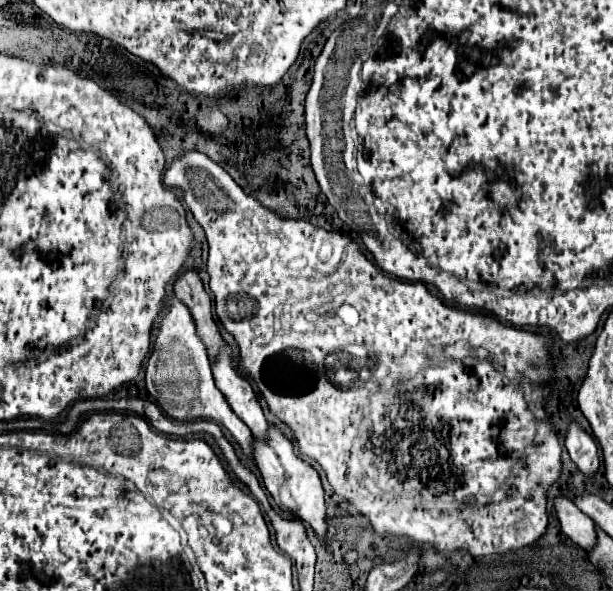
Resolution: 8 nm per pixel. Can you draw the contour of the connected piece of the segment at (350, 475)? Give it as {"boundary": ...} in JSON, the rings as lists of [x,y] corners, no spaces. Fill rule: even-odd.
{"boundary":[[[186,151],[186,153],[182,153],[182,155],[180,155],[180,157],[176,157],[176,159],[174,159],[174,161],[172,161],[172,165],[170,165],[170,167],[168,167],[168,169],[166,169],[166,173],[164,173],[164,185],[166,185],[166,187],[170,187],[170,189],[180,189],[180,191],[182,191],[182,195],[184,195],[184,203],[186,203],[186,205],[188,205],[188,209],[190,209],[190,211],[192,211],[192,215],[194,215],[194,219],[196,219],[196,221],[198,221],[198,223],[200,223],[200,225],[202,225],[202,229],[204,229],[204,233],[206,233],[206,239],[208,239],[208,245],[210,245],[210,255],[208,255],[208,263],[206,263],[206,265],[208,265],[208,273],[210,273],[210,289],[212,289],[212,293],[214,293],[214,301],[216,301],[216,315],[218,315],[218,317],[220,317],[220,321],[222,321],[222,325],[224,325],[224,329],[226,329],[226,331],[228,331],[228,333],[232,333],[232,335],[234,335],[234,339],[236,339],[236,341],[238,341],[238,345],[240,345],[240,355],[242,355],[242,367],[244,367],[244,369],[246,369],[246,371],[248,371],[248,373],[250,373],[250,375],[252,375],[252,379],[254,379],[254,381],[256,381],[256,385],[258,385],[258,389],[260,389],[260,393],[262,393],[262,397],[264,397],[264,399],[266,399],[266,401],[268,401],[268,407],[270,407],[270,411],[272,411],[272,413],[274,413],[274,415],[276,415],[276,417],[278,417],[278,419],[280,419],[280,421],[282,421],[282,423],[286,423],[286,425],[288,425],[288,427],[290,427],[290,429],[292,429],[292,431],[294,431],[294,437],[296,437],[296,439],[298,439],[298,449],[300,449],[300,453],[302,453],[302,455],[308,455],[308,457],[312,457],[312,459],[316,459],[316,461],[318,461],[318,463],[320,463],[320,467],[322,467],[322,469],[324,469],[324,471],[326,471],[326,475],[328,475],[328,481],[330,481],[330,485],[332,485],[332,489],[334,489],[334,493],[338,493],[338,495],[340,495],[340,497],[342,497],[342,499],[346,499],[346,501],[350,501],[350,503],[352,503],[352,505],[354,505],[354,507],[356,507],[356,511],[358,511],[358,513],[364,513],[364,515],[366,515],[366,517],[368,517],[368,519],[370,519],[370,523],[372,523],[372,527],[374,527],[374,531],[376,531],[376,533],[378,533],[378,535],[380,535],[380,537],[386,537],[386,535],[396,535],[396,537],[400,537],[400,539],[402,539],[402,543],[406,543],[406,545],[424,545],[424,543],[432,543],[432,545],[436,545],[436,549],[438,549],[438,551],[452,551],[452,549],[468,549],[468,551],[470,551],[470,553],[472,553],[472,555],[476,555],[476,557],[478,557],[478,555],[494,555],[494,553],[506,553],[506,551],[510,551],[510,549],[520,549],[520,547],[526,547],[526,545],[532,545],[532,543],[534,543],[534,541],[536,541],[536,539],[538,539],[538,537],[542,537],[542,535],[544,535],[544,531],[546,531],[546,525],[548,525],[548,515],[546,515],[546,489],[548,489],[548,487],[550,487],[550,485],[552,485],[552,483],[554,483],[554,481],[557,481],[557,479],[558,479],[558,478],[559,478],[559,477],[560,477],[560,475],[561,475],[561,471],[562,471],[562,462],[561,462],[561,453],[562,453],[562,448],[561,448],[561,445],[560,445],[560,443],[559,443],[559,440],[558,440],[558,435],[552,435],[552,433],[550,433],[550,435],[547,435],[547,436],[544,436],[544,437],[542,437],[542,434],[536,434],[536,419],[534,419],[534,415],[532,415],[532,413],[530,413],[530,411],[528,411],[528,403],[526,403],[526,399],[527,399],[527,401],[528,401],[528,402],[529,402],[529,403],[530,403],[530,404],[531,404],[531,403],[532,403],[532,404],[533,404],[533,403],[534,403],[534,414],[535,414],[535,417],[536,417],[536,418],[538,418],[538,419],[544,419],[544,414],[546,414],[546,411],[544,411],[544,399],[546,399],[546,397],[548,397],[548,389],[544,389],[544,383],[546,383],[546,384],[547,384],[547,382],[548,382],[548,381],[549,381],[549,380],[550,380],[550,367],[548,367],[548,347],[546,347],[546,343],[548,343],[548,341],[546,341],[546,339],[544,339],[544,337],[542,337],[542,335],[536,335],[536,333],[530,333],[530,331],[522,331],[522,329],[516,329],[516,327],[511,327],[511,326],[506,326],[506,325],[502,325],[502,323],[498,323],[498,321],[496,321],[496,319],[490,319],[490,317],[482,317],[482,315],[474,315],[474,313],[466,313],[466,311],[460,311],[460,309],[452,309],[452,307],[446,307],[446,305],[444,305],[444,303],[442,303],[442,301],[440,301],[440,299],[436,299],[436,297],[434,297],[434,295],[432,295],[432,293],[430,293],[430,291],[428,291],[428,289],[426,289],[426,287],[424,287],[424,285],[422,285],[422,283],[408,283],[408,281],[400,281],[400,279],[394,279],[394,277],[390,277],[390,275],[386,275],[386,273],[384,273],[384,271],[382,271],[382,269],[380,269],[380,267],[376,267],[376,265],[374,265],[374,263],[372,263],[372,261],[368,261],[368,259],[366,259],[366,255],[364,255],[364,253],[362,253],[362,251],[360,251],[360,249],[358,249],[358,245],[356,245],[356,243],[354,243],[354,241],[352,241],[352,239],[350,239],[350,237],[348,237],[348,235],[340,235],[340,233],[330,233],[330,231],[324,231],[324,229],[318,229],[318,227],[314,227],[314,225],[310,225],[310,223],[306,223],[306,221],[294,221],[294,219],[280,219],[280,217],[278,217],[278,215],[274,215],[274,213],[272,213],[272,211],[268,211],[268,209],[266,209],[266,207],[262,207],[262,205],[260,205],[260,203],[258,203],[258,201],[256,201],[256,199],[252,199],[252,197],[248,197],[248,195],[246,195],[246,193],[244,193],[244,191],[242,191],[242,189],[240,189],[240,185],[238,185],[238,183],[236,183],[236,181],[234,181],[234,179],[232,179],[232,177],[230,177],[230,175],[228,175],[228,173],[226,173],[226,171],[224,171],[224,169],[222,169],[222,167],[220,167],[220,165],[218,165],[218,163],[214,163],[214,161],[212,161],[212,159],[210,159],[210,157],[208,157],[208,155],[204,155],[204,153],[200,153],[200,151]],[[520,372],[521,372],[521,374],[522,374],[522,379],[523,379],[523,377],[525,377],[525,376],[528,376],[528,377],[529,377],[529,378],[530,378],[530,379],[531,379],[531,380],[532,380],[532,381],[533,381],[533,382],[534,382],[534,385],[536,385],[536,384],[535,384],[535,383],[537,383],[537,384],[538,384],[538,385],[536,385],[536,386],[534,386],[534,385],[533,385],[533,382],[532,382],[532,381],[531,381],[531,380],[528,380],[528,381],[527,381],[527,385],[528,385],[528,386],[529,386],[529,388],[528,388],[528,395],[527,395],[527,396],[526,396],[526,399],[524,399],[524,393],[522,393],[522,389],[520,389],[520,387],[518,387],[518,385],[516,385],[516,383],[514,383],[514,381],[510,381],[510,380],[513,380],[513,379],[514,379],[514,378],[515,378],[515,374],[518,374],[518,373],[520,373]],[[498,483],[510,483],[510,487],[512,487],[512,489],[510,489],[510,491],[504,491],[504,493],[502,493],[502,495],[498,495],[498,499],[494,499],[494,495],[492,495],[492,493],[494,493],[494,491],[496,491],[496,489],[498,489]]]}

